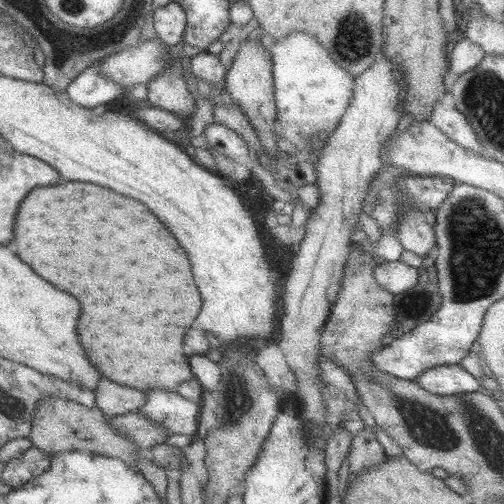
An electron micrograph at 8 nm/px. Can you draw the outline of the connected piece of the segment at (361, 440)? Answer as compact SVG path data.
M365 427L358 434L353 435L348 454L349 472L352 477L387 458L371 428Z

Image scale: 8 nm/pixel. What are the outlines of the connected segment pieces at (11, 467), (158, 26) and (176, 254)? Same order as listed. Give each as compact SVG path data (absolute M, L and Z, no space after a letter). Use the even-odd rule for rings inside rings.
M33 444L20 456L4 463L1 481L12 488L20 488L29 480L35 479L51 467L51 455Z
M172 2L153 10L153 22L157 37L166 45L176 45L185 34L186 12L181 3Z
M64 182L58 186L40 186L40 188L34 188L32 192L28 192L28 196L22 200L22 204L18 208L16 226L14 226L14 246L16 246L16 254L20 256L20 260L30 264L38 276L42 276L44 280L48 280L50 284L54 284L60 290L66 290L66 292L70 290L70 294L80 300L82 314L78 318L76 332L80 336L80 344L82 344L86 356L92 360L92 364L98 368L98 372L102 376L106 376L108 380L112 380L116 384L141 391L158 389L172 392L177 392L181 382L195 377L190 363L186 360L189 357L184 356L184 352L182 352L182 344L184 344L182 338L184 338L186 330L194 324L194 320L200 312L200 306L202 306L202 298L192 280L188 256L180 248L178 240L168 232L168 228L156 216L152 216L152 212L144 204L140 204L138 200L120 196L108 188L88 184L88 182Z

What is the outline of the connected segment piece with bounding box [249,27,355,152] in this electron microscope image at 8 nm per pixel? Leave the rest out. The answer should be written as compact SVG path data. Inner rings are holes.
M257 27L250 33L249 40L264 43L265 48L271 54L278 132L298 151L312 152L312 141L320 135L320 132L330 135L339 126L343 114L350 106L355 78L335 60L332 60L327 48L305 32L296 31L276 40L268 36L262 27Z

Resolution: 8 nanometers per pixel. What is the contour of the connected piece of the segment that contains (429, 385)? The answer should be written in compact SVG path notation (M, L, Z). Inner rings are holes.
M459 364L430 368L420 373L415 381L428 392L438 396L452 396L462 392L476 392L482 384Z

